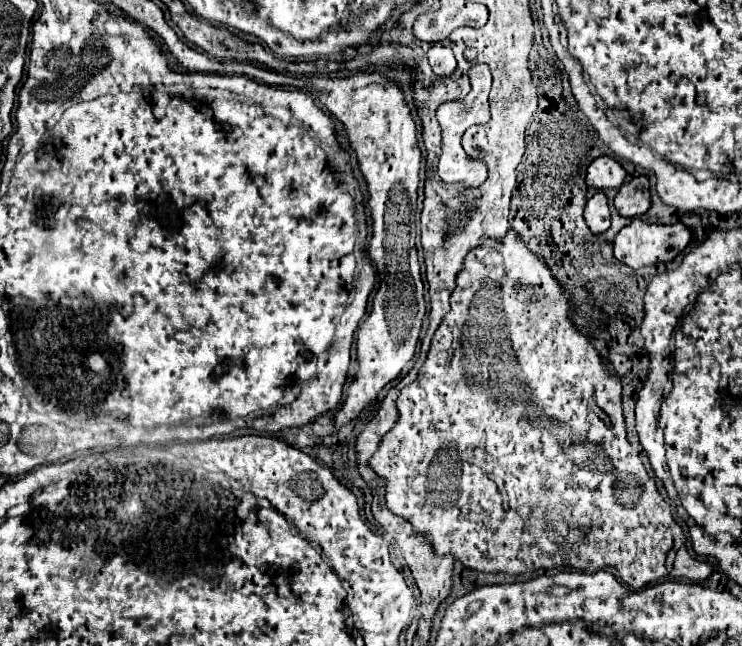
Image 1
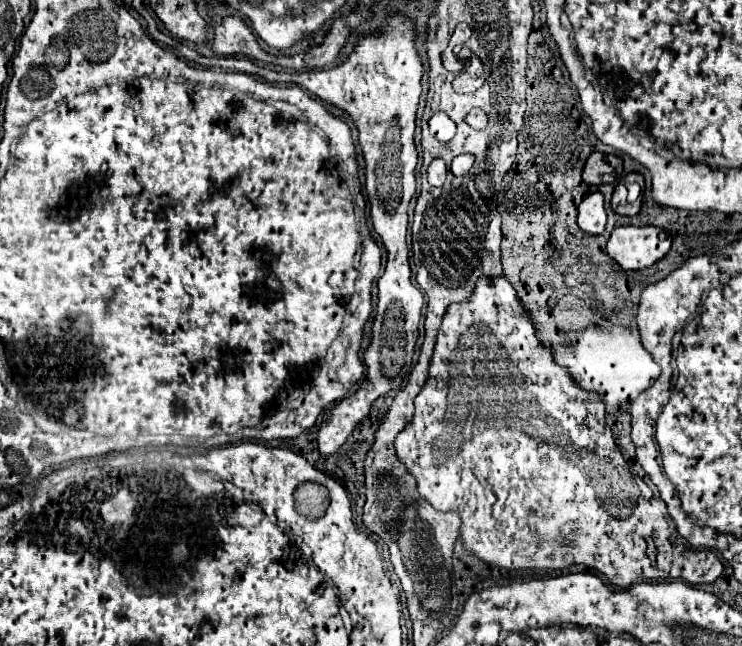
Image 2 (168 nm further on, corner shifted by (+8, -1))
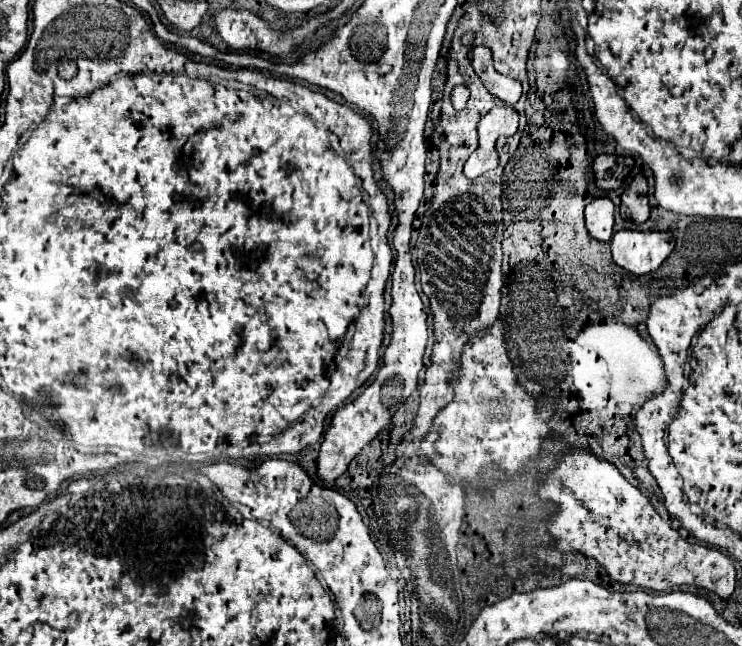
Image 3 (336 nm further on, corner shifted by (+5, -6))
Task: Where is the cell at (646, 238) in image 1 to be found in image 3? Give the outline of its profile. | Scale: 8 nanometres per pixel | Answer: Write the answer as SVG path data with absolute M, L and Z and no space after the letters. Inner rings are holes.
M621 230L615 232L611 240L615 264L637 276L657 270L673 248L675 238L671 232Z

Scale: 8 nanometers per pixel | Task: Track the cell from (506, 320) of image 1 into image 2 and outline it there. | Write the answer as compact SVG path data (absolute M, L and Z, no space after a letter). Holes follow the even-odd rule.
M498 275L496 279L492 279L492 277L482 277L480 281L476 281L476 285L474 285L474 289L472 289L472 295L470 295L470 299L468 299L466 303L464 303L464 301L462 301L462 303L452 303L452 305L448 307L448 311L446 311L446 315L444 315L444 321L442 321L442 325L440 325L438 339L436 339L436 347L434 347L434 355L432 355L432 361L430 361L430 367L428 367L428 381L426 381L424 387L422 387L422 395L418 395L418 399L414 399L414 405L416 405L416 411L414 411L412 421L410 421L398 435L396 435L396 441L394 441L396 457L398 457L398 461L404 463L406 469L416 477L418 493L420 493L420 495L422 495L422 497L424 497L436 511L442 511L442 513L446 513L446 511L458 511L458 515L460 515L460 519L462 519L462 525L460 525L460 537L462 537L464 549L466 549L468 553L476 555L480 561L490 563L490 565L500 567L500 569L566 569L566 567L570 567L570 565L586 565L588 569L598 569L600 573L606 575L606 579L608 579L612 585L622 587L622 589L630 587L632 583L636 583L636 581L640 581L640 579L676 579L676 577L678 577L678 579L684 579L684 581L688 581L688 583L692 583L692 585L700 585L700 583L712 583L712 581L716 581L716 579L722 575L722 563L718 561L718 557L716 557L714 551L687 549L683 544L671 545L672 543L669 539L661 537L660 525L668 525L668 519L666 519L666 515L664 515L660 503L654 501L652 489L650 489L648 485L640 485L640 481L630 473L630 467L628 467L626 459L622 457L618 445L614 443L612 429L610 429L608 423L606 423L606 409L604 409L604 403L602 403L600 395L594 393L594 391L586 391L586 389L582 389L582 387L580 387L580 385L578 385L578 383L576 383L576 381L574 381L574 379L572 379L572 377L570 377L570 375L568 375L568 373L554 361L552 351L550 351L550 349L538 339L538 335L536 335L536 327L534 327L534 323L532 323L532 315L530 315L530 311L526 311L526 307L524 307L522 301L518 299L516 289L508 283L508 279L506 279L504 275ZM646 537L652 537L655 541L657 548L657 567L652 567L652 565L650 565L650 559L648 559L648 555L646 555Z

